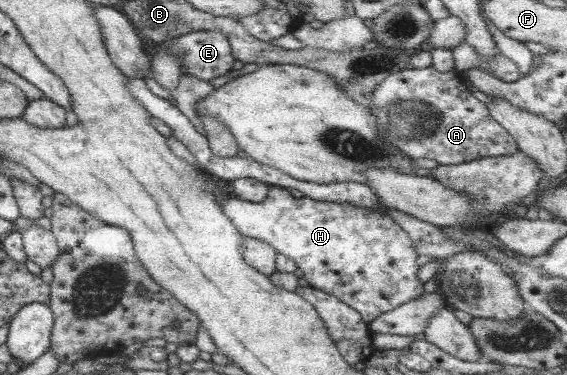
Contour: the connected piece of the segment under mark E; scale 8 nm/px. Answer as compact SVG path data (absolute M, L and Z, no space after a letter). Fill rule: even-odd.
M201 29L192 33L185 33L173 40L173 51L177 53L180 61L183 63L186 73L209 81L214 77L220 77L227 71L232 70L232 63L235 59L231 53L231 44L229 39L220 31Z

